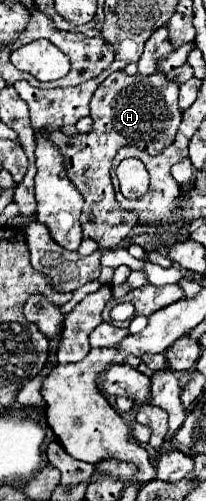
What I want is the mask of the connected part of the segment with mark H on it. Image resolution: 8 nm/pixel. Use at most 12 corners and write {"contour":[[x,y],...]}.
{"contour":[[164,73],[108,75],[92,131],[48,139],[84,197],[98,251],[136,225],[114,197],[110,159],[124,145],[162,153],[182,119]]}

